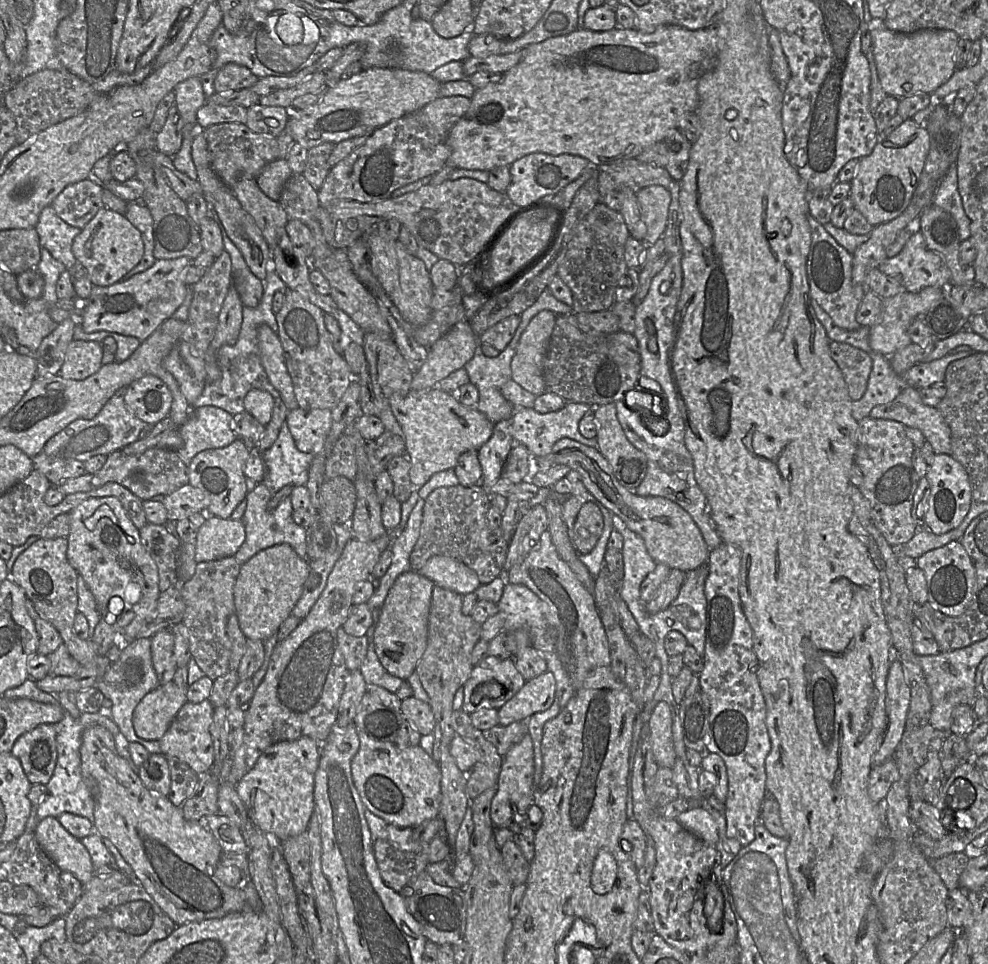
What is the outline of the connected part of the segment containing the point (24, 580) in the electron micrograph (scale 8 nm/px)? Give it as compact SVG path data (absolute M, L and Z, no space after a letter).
M66 537L40 538L18 556L13 564L10 578L25 590L36 612L56 628L70 654L82 666L100 655L96 652L95 643L91 639L82 640L74 630L74 620L78 613L78 573L67 560L67 548L68 539Z

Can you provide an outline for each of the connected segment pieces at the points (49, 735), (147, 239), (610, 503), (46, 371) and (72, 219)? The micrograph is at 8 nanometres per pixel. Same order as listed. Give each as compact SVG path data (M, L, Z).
M40 724L21 735L11 753L21 762L32 785L47 785L57 763L56 729L54 724Z
M128 202L125 216L141 233L144 255L140 262L121 281L130 279L135 274L149 269L156 261L154 257L153 218L147 206L140 202Z
M569 438L557 441L549 455L532 457L533 470L547 470L566 465L577 471L586 489L609 511L620 517L626 526L640 535L649 555L658 563L684 572L708 564L710 549L690 514L675 502L660 496L638 496L623 487L605 457L596 448Z
M80 315L60 322L57 327L45 338L35 351L36 377L57 375L65 359L69 343L74 339L74 328L81 323Z
M93 177L87 178L66 186L50 206L67 224L83 229L105 206L102 190L102 184Z

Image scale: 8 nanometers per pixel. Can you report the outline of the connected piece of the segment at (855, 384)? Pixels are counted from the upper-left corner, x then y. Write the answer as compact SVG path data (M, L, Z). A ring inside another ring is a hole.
M830 341L830 355L837 363L846 382L852 400L860 400L866 389L872 370L872 357L857 347L844 342Z

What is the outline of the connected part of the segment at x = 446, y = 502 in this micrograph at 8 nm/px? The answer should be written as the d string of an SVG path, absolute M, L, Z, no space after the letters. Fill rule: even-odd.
M458 484L437 488L424 502L419 538L410 555L411 570L419 571L432 556L442 555L471 568L481 584L489 584L497 578L503 571L510 540L504 538L500 527L488 527L486 514L490 498L483 487Z

